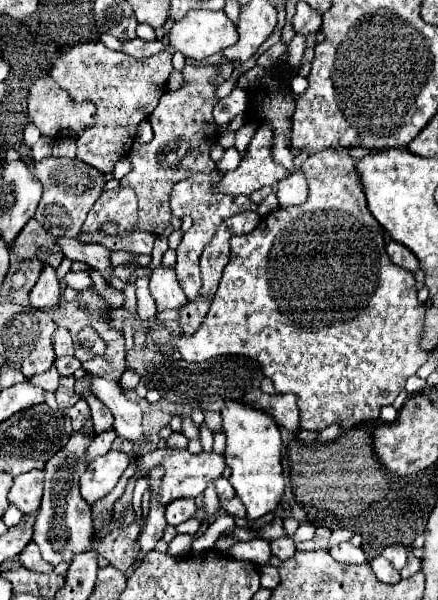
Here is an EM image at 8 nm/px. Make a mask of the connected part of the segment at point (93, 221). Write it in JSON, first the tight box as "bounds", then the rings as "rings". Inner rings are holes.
{"bounds":[83,188,137,236],"rings":[[[115,188],[103,192],[83,224],[83,232],[101,232],[103,222],[113,220],[119,226],[119,236],[135,232],[135,208],[137,196],[131,188]]]}

